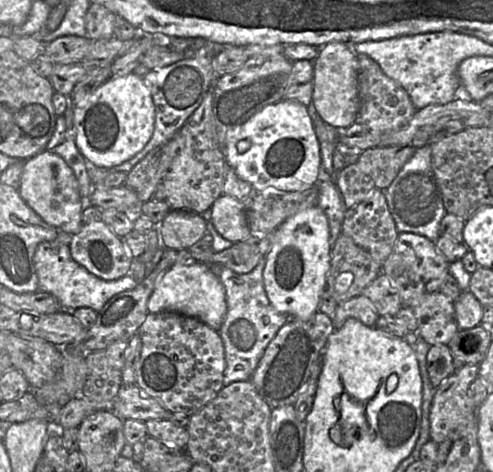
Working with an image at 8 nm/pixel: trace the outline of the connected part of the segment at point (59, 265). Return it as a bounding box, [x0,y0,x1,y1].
[33,231,137,312]

